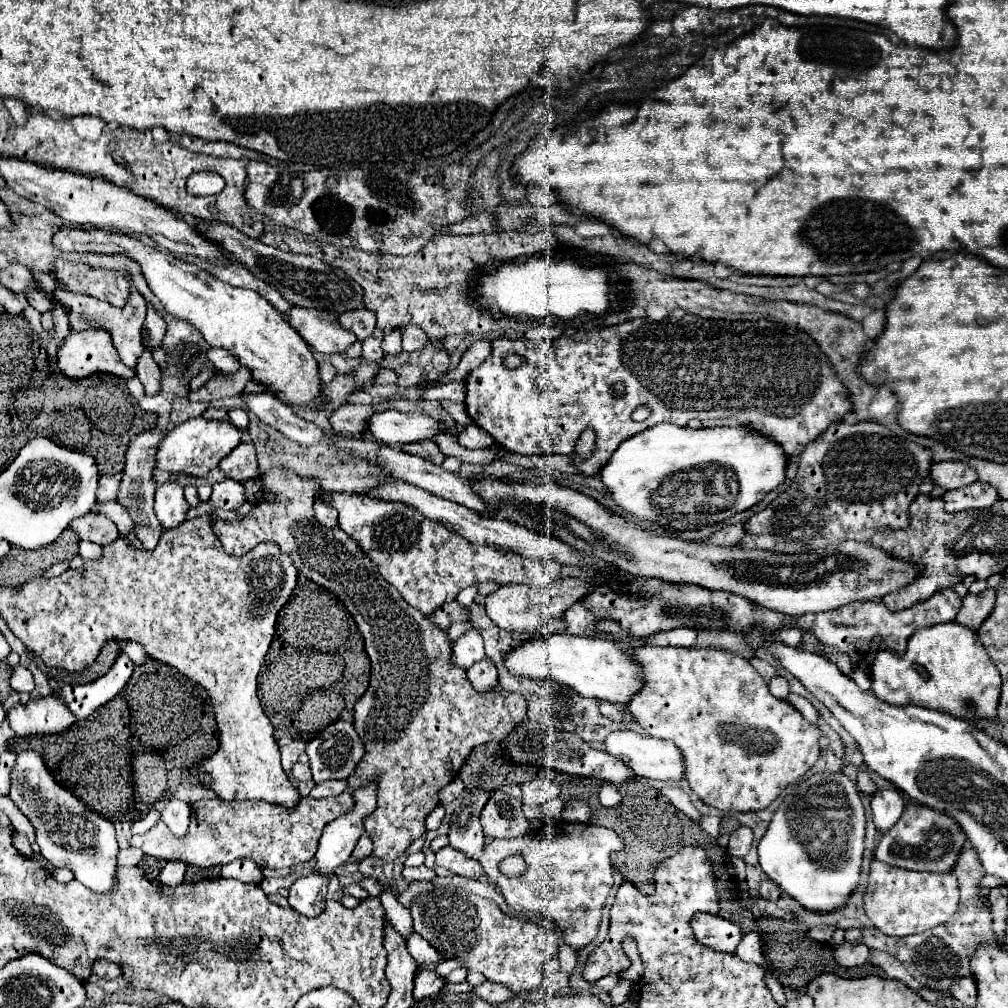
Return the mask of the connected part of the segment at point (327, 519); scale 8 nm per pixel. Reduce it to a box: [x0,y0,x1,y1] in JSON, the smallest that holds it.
[314,500,338,528]

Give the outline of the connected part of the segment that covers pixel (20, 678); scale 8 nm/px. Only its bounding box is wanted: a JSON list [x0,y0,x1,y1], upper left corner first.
[10,666,34,692]

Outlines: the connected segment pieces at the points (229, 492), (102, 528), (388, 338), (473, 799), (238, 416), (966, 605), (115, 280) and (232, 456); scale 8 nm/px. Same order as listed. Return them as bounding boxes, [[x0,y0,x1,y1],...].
[[186,482,244,520],[70,512,118,546],[382,330,402,356],[450,790,488,860],[228,408,250,430],[954,588,996,630],[56,258,130,306],[220,444,256,480]]

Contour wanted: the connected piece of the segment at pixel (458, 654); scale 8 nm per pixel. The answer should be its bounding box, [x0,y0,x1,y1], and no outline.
[452,630,484,670]

